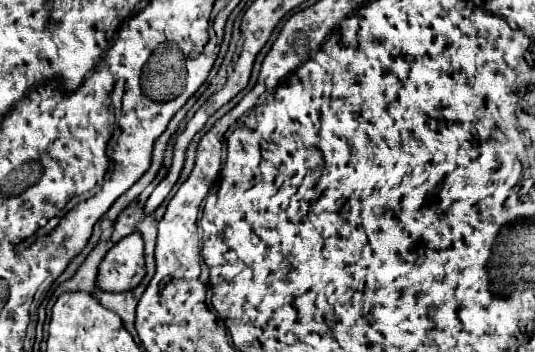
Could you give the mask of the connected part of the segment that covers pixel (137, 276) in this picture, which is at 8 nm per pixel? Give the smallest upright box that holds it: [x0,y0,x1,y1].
[98,233,145,292]

